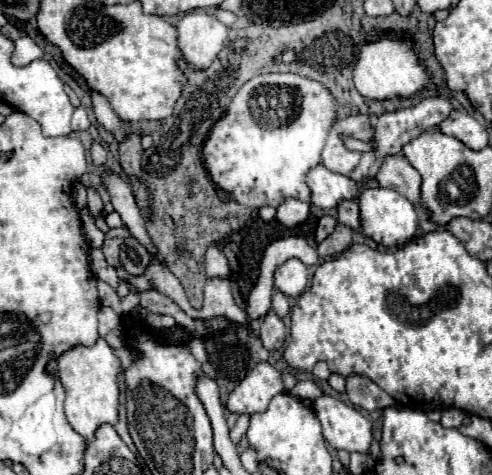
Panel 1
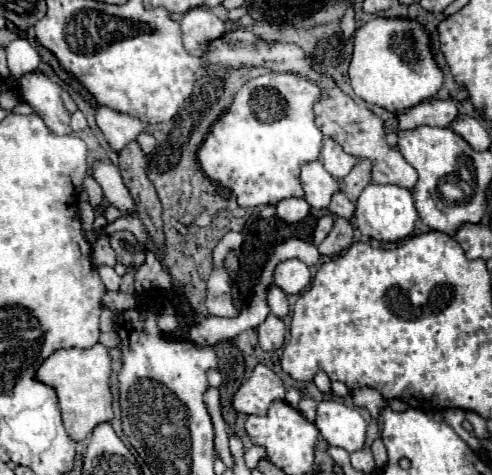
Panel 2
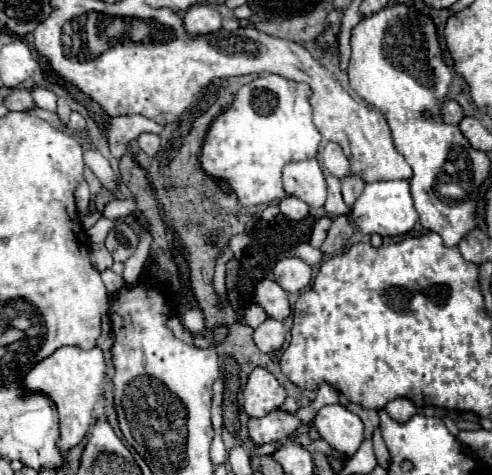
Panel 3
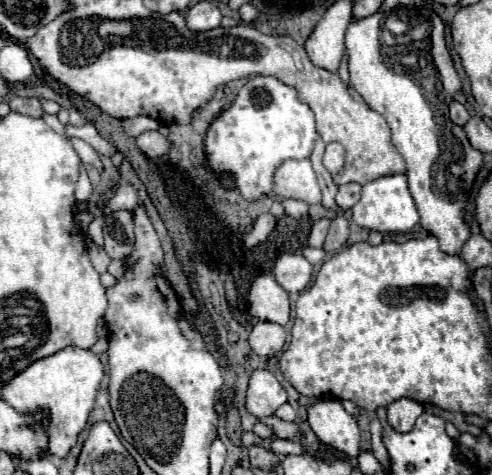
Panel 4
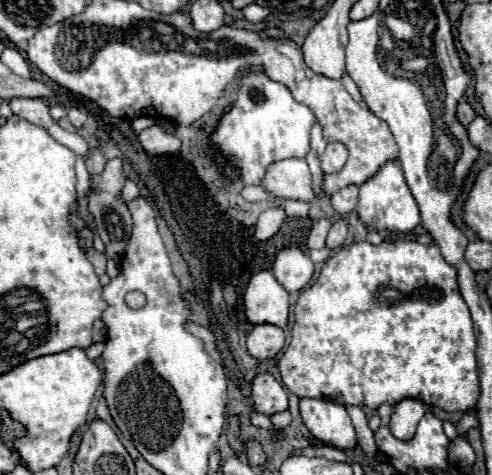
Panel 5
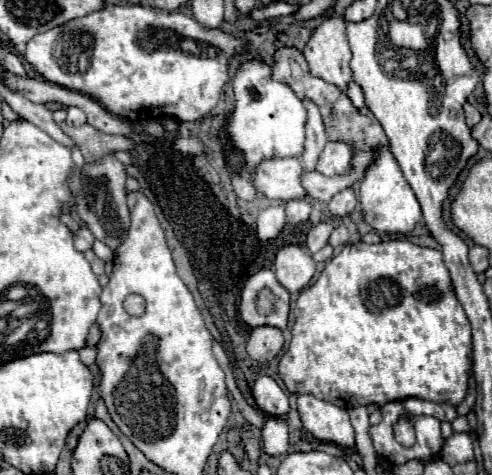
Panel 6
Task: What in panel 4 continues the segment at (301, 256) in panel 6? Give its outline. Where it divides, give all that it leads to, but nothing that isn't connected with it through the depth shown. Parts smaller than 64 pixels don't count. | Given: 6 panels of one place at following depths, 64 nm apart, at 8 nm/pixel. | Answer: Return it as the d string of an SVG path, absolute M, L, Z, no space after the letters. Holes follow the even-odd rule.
M284 252L278 256L274 264L274 278L286 292L302 292L310 278L312 278L312 264L302 256L294 252Z

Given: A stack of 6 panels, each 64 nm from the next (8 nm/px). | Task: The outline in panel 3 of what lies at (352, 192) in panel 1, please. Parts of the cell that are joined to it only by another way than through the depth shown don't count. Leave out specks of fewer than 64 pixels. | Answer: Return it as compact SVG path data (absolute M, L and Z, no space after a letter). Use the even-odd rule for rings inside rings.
M316 158L286 164L282 172L282 182L284 192L288 196L296 196L312 208L320 208L326 200L326 182L318 168Z

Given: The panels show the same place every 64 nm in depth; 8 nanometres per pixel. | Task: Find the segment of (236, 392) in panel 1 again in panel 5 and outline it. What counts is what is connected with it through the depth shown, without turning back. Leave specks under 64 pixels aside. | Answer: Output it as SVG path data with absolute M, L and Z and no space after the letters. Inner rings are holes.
M258 374L252 380L252 400L258 412L276 414L288 410L288 394L272 374Z

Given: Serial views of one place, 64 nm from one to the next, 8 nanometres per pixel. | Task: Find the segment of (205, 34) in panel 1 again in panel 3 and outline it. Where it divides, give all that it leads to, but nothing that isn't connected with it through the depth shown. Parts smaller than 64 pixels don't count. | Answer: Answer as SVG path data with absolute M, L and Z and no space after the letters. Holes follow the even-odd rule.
M198 4L196 8L190 8L184 16L184 28L190 36L198 34L210 34L220 30L222 18L210 4Z

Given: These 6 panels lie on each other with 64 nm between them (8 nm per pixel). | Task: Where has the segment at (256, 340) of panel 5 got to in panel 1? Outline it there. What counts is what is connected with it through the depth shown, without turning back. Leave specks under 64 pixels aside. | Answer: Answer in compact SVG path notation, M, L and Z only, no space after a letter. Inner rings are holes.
M268 312L266 318L262 320L260 340L262 340L266 350L282 348L282 344L286 340L286 326L284 326L284 322L274 312Z

